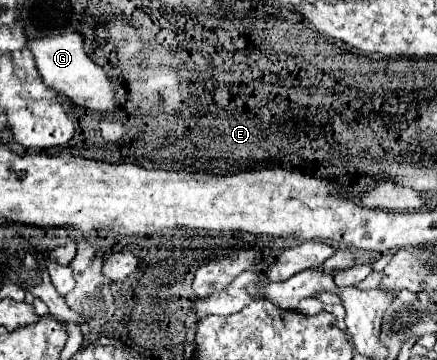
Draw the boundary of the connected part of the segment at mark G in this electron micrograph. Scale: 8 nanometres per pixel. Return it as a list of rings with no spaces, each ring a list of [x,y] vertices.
[[[79,33],[51,35],[41,39],[29,39],[27,49],[35,57],[35,67],[43,79],[43,83],[57,93],[71,99],[75,105],[89,107],[93,111],[113,111],[115,107],[115,85],[105,75],[101,67],[97,67],[89,55],[83,51],[83,37]]]

